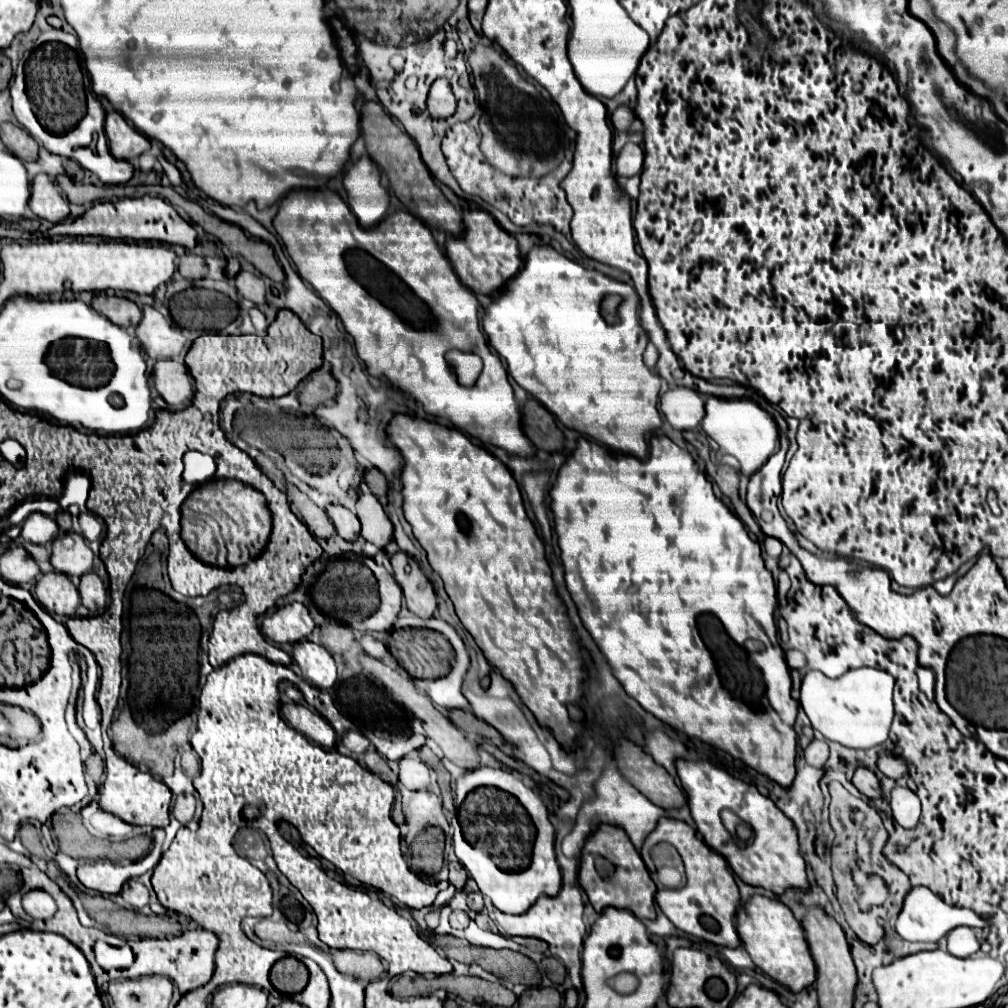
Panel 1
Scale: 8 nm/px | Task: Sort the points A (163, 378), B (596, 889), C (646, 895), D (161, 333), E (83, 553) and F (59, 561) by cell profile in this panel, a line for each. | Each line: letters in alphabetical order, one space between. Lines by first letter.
A
B C
D
E F

